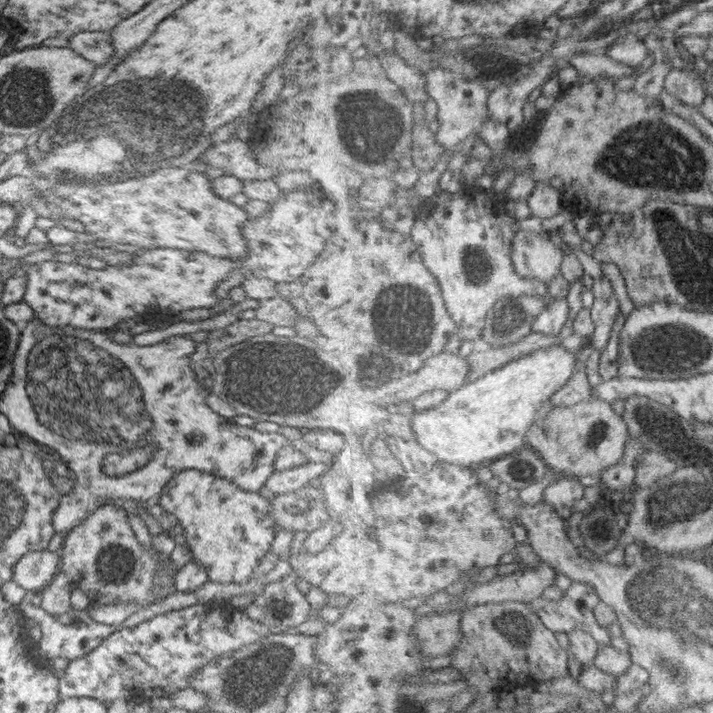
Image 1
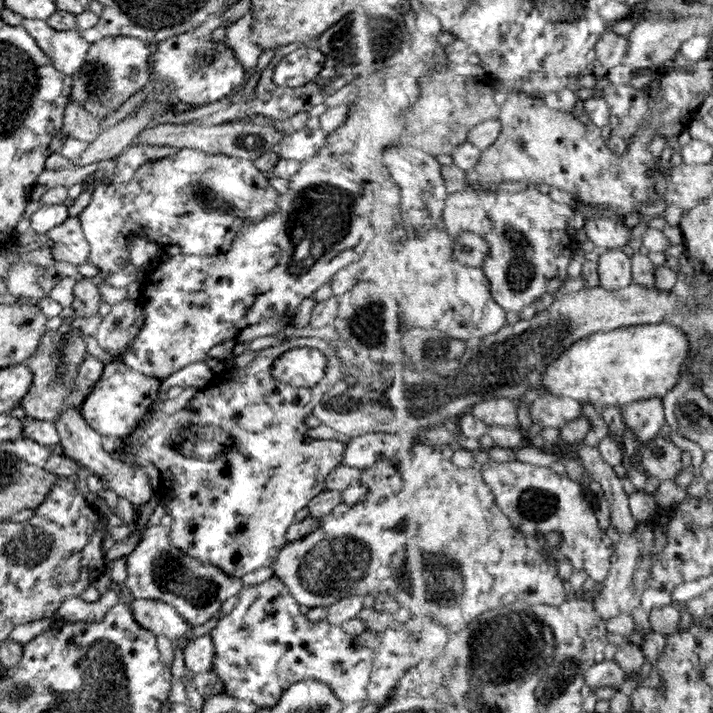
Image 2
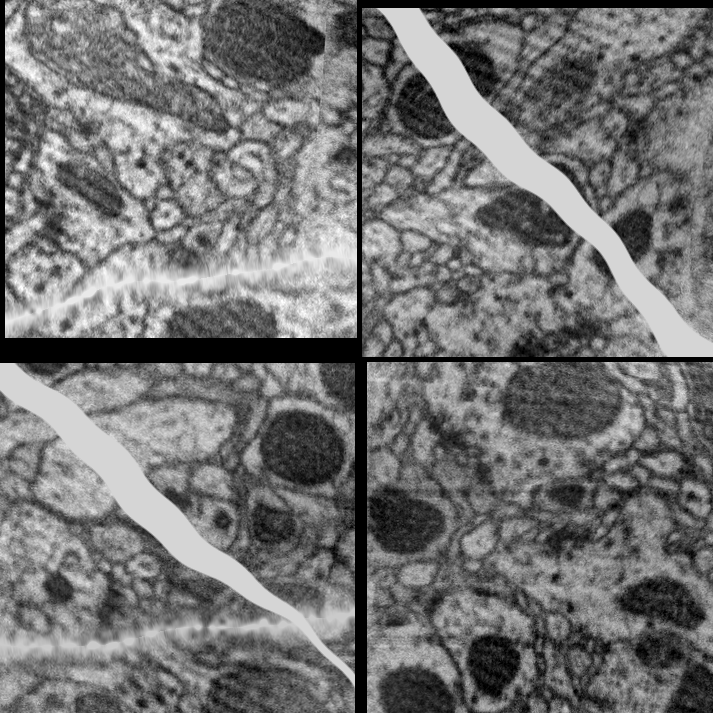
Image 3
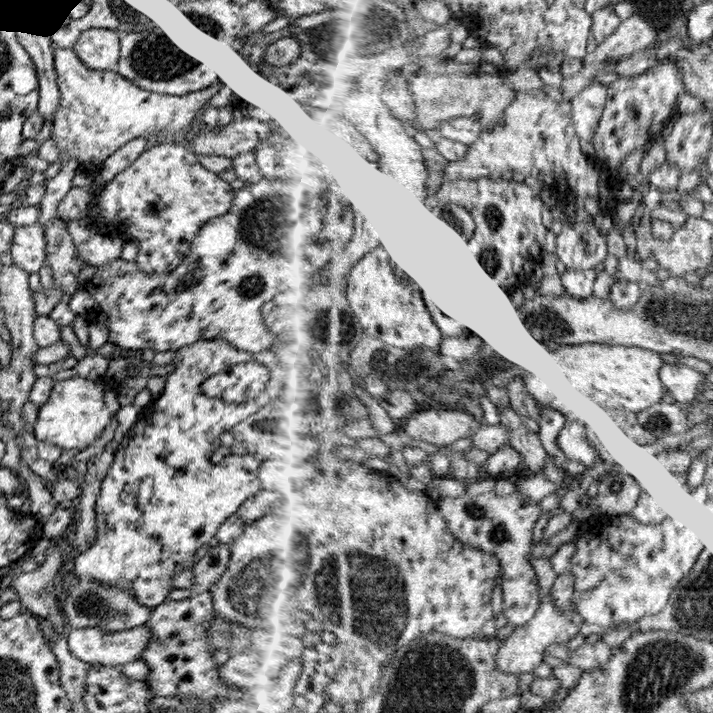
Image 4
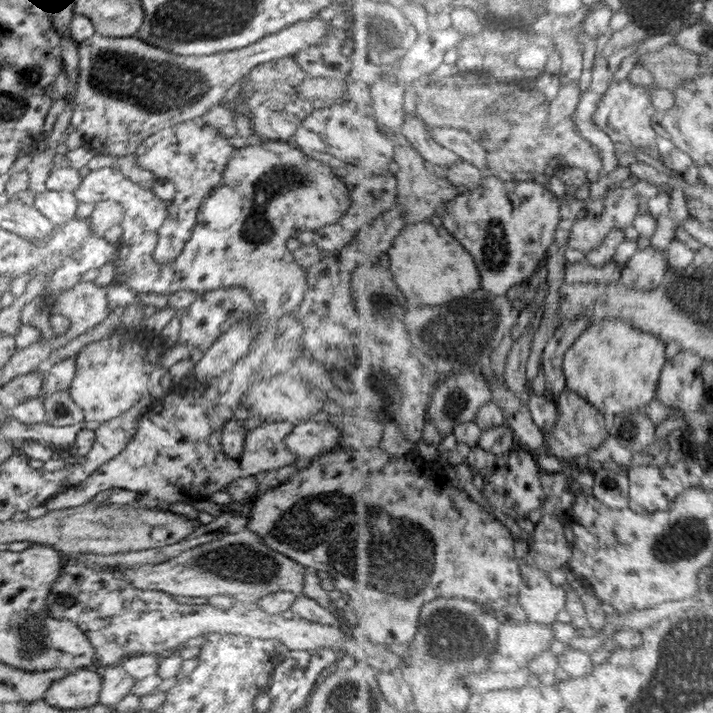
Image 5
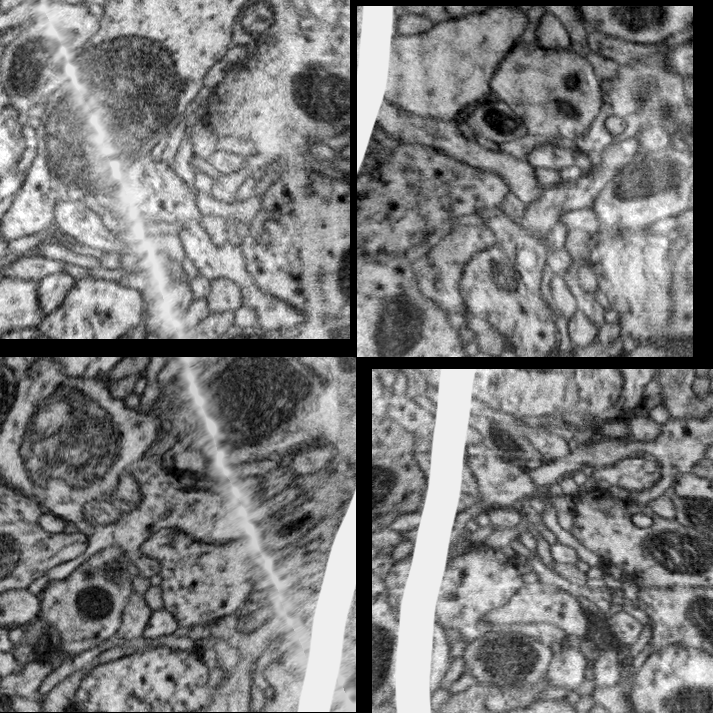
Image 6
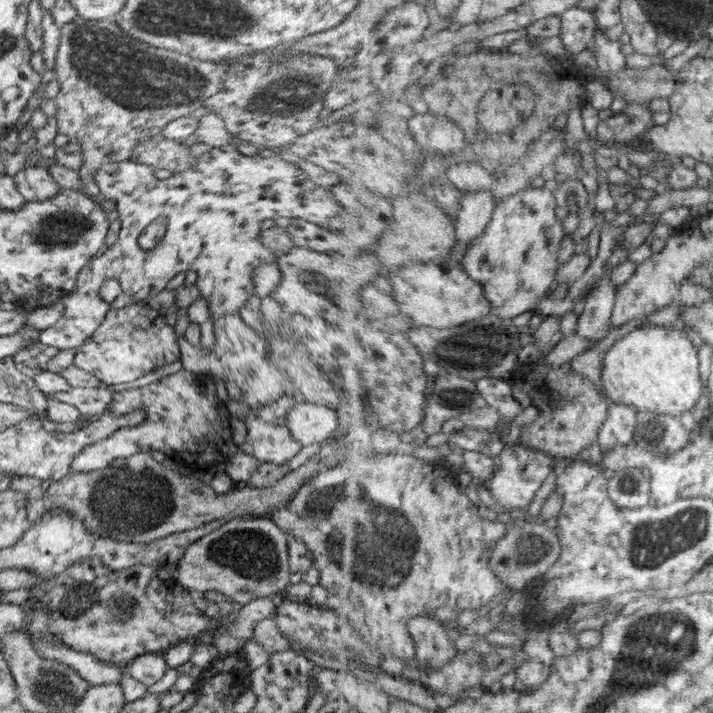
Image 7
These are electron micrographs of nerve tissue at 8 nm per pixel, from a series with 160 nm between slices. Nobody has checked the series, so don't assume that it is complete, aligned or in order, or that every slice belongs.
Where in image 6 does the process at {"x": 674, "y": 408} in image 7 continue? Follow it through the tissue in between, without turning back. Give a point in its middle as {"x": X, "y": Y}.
{"x": 433, "y": 75}

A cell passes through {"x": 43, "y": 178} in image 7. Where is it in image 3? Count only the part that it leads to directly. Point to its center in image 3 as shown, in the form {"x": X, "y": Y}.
{"x": 378, "y": 242}

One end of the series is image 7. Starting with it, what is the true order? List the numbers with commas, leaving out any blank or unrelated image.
7, 5, 4, 2, 3, 1, 6

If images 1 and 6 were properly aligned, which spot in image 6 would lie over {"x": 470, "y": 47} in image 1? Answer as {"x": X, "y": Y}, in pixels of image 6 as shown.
{"x": 509, "y": 430}

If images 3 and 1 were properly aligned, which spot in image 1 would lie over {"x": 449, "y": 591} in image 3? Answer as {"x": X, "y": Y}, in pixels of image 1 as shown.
{"x": 423, "y": 201}

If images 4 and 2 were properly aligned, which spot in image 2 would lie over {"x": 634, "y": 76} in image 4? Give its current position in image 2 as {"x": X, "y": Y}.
{"x": 642, "y": 88}

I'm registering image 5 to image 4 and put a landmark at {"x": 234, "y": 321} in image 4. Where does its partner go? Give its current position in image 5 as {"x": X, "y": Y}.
{"x": 258, "y": 266}

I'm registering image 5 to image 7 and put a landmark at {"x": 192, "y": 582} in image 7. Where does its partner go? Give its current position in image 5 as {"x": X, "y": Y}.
{"x": 189, "y": 586}

